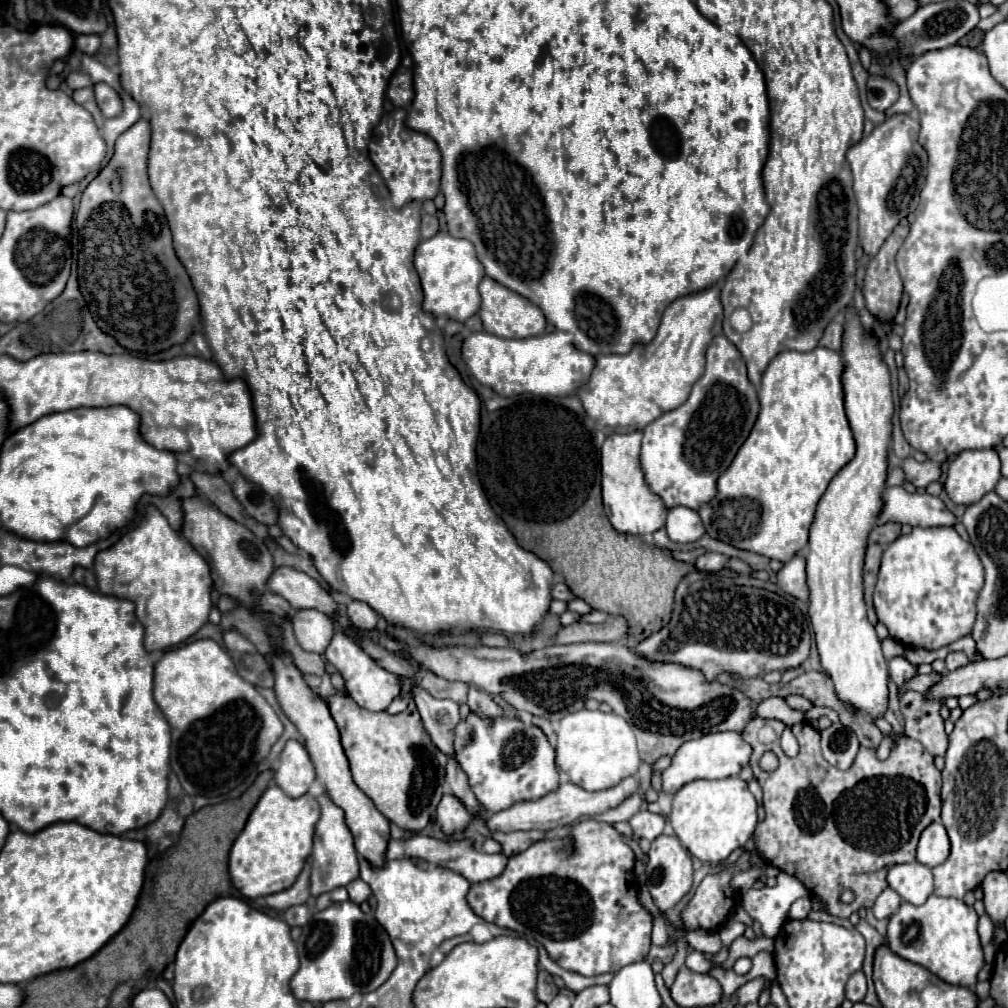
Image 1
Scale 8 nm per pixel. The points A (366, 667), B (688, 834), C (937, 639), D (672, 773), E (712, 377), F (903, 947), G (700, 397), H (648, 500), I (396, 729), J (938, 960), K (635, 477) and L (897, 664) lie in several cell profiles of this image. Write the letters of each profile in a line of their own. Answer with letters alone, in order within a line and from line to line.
A
B
C
D
E G
F J
H K
I
L

